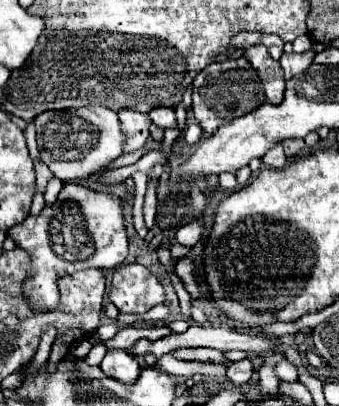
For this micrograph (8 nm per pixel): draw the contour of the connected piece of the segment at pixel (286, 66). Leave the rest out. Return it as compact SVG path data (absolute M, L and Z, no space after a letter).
M305 51L305 53L283 53L279 63L285 71L285 79L291 79L297 73L303 73L311 63L313 63L315 53L313 51Z

